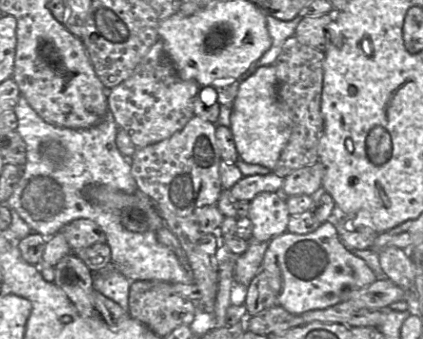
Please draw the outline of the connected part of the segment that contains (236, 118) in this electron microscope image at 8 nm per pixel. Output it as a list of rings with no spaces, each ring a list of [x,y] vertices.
[[[274,64],[259,67],[249,78],[240,82],[237,96],[232,103],[230,119],[229,129],[232,131],[239,159],[273,170],[293,128],[291,112],[277,95]]]

